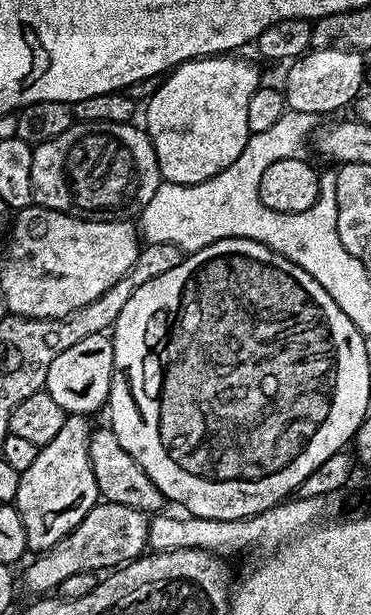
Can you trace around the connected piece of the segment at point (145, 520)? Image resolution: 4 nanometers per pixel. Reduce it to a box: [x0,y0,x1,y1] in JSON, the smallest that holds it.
[22,501,149,596]

